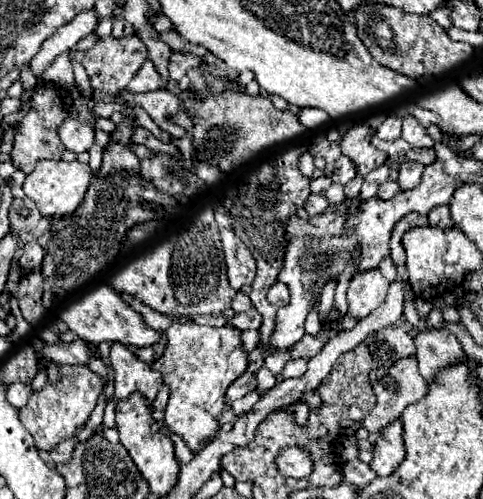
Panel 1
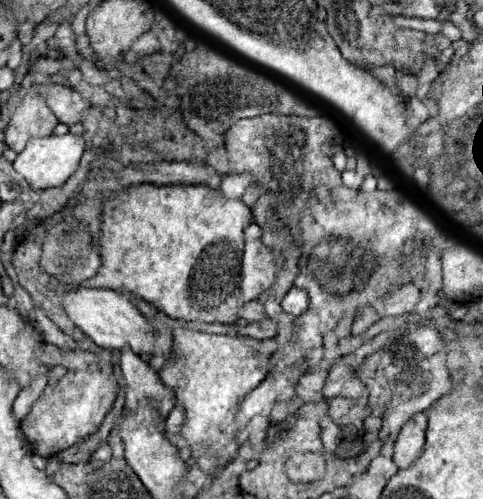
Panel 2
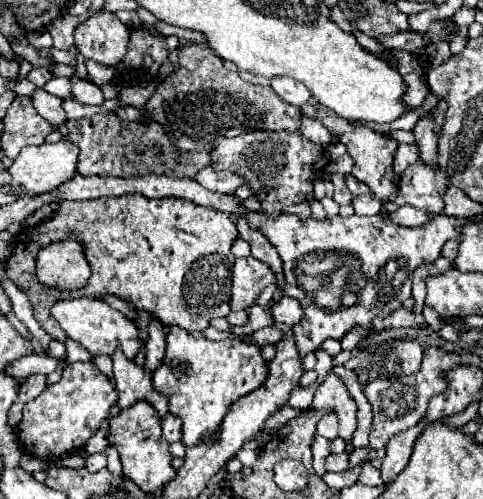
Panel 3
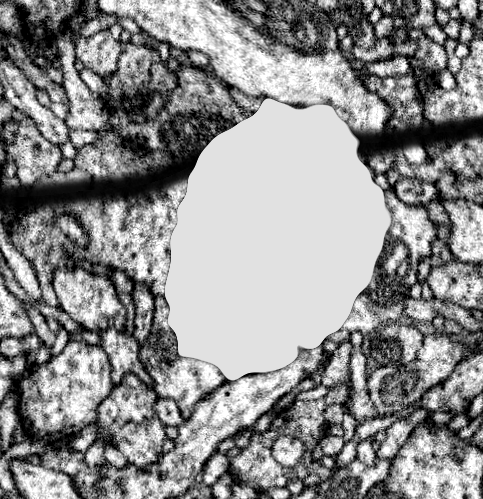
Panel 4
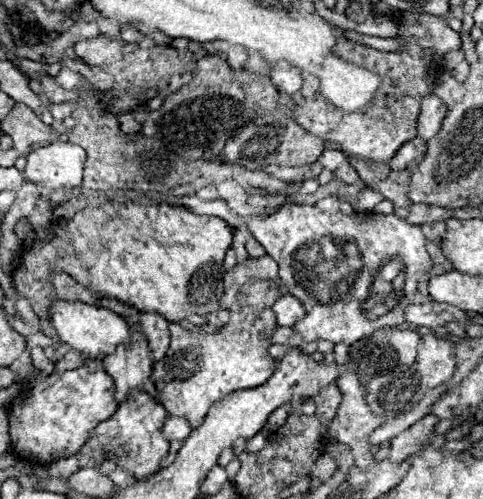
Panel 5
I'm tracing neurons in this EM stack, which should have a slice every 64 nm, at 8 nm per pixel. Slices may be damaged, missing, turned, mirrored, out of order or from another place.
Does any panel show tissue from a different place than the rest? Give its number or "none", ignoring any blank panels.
none

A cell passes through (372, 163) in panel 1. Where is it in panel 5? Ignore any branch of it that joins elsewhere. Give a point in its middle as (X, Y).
(371, 136)

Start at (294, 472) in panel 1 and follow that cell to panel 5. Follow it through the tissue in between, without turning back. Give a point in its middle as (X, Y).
(282, 470)

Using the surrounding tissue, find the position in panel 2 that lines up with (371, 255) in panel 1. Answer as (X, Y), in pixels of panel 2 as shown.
(401, 262)

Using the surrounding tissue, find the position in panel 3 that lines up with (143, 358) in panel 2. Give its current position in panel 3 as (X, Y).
(137, 365)

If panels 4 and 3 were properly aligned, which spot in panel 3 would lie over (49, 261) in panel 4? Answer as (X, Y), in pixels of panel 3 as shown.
(45, 289)

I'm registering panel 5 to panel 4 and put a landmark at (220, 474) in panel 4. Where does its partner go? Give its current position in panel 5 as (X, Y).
(223, 486)

